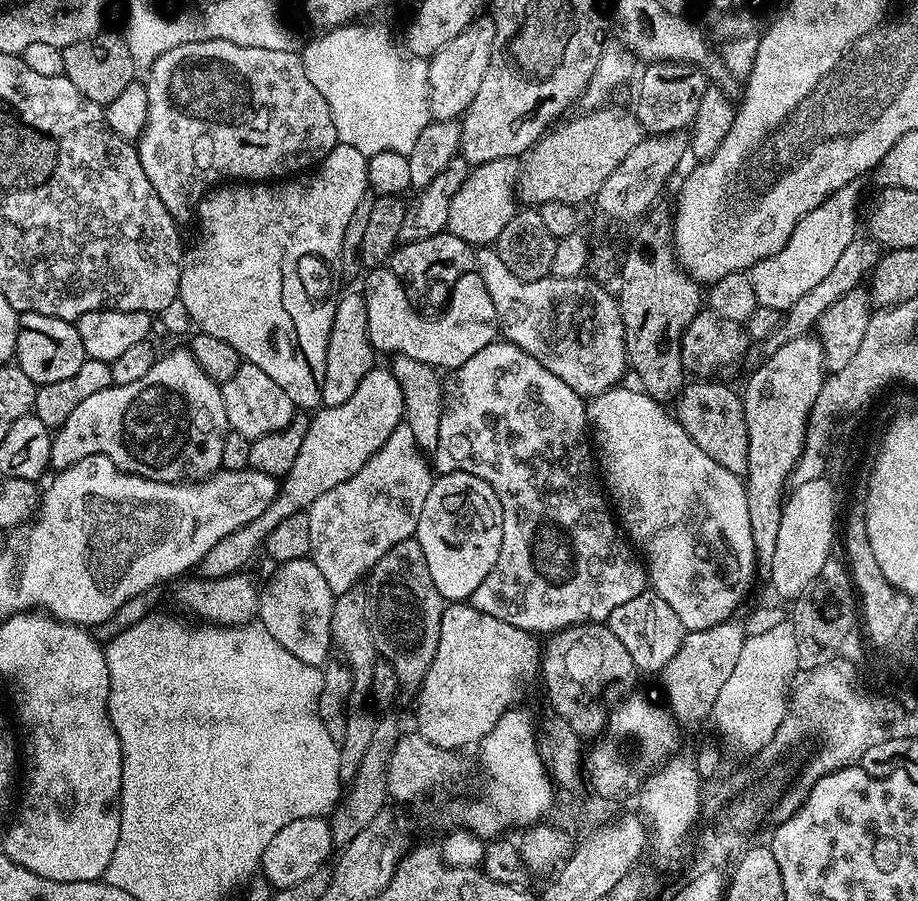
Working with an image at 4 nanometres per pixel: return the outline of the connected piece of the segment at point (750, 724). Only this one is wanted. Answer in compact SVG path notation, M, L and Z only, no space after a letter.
M791 619L763 634L745 637L741 656L729 680L721 687L712 715L721 732L736 747L757 754L772 740L788 708L790 680L799 668L797 635Z

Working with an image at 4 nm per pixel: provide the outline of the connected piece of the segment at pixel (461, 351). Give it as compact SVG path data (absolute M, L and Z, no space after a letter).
M391 267L374 268L367 275L363 277L362 295L366 302L368 337L377 353L400 353L420 363L428 363L437 370L454 370L462 366L466 358L474 358L482 346L497 339L500 324L496 321L494 302L486 290L486 282L482 282L480 273L475 270L462 274L462 278L452 285L447 297L448 309L433 320L416 313L409 289L401 284Z

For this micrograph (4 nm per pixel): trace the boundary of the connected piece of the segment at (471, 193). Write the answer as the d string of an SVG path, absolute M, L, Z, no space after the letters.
M502 158L475 165L450 202L447 231L473 246L495 245L498 234L502 234L503 228L518 211L518 181L521 171L521 161L516 158Z

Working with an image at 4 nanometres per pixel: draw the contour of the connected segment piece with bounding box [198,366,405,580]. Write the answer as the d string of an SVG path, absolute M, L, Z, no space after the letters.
M373 366L366 374L366 378L362 378L362 382L358 382L358 390L354 390L354 394L350 394L350 398L346 398L346 402L329 408L321 407L309 419L306 438L302 438L298 458L294 458L294 466L290 466L288 473L279 481L276 500L270 502L270 506L266 506L266 510L262 514L258 514L258 518L254 518L254 522L226 534L226 538L222 538L218 542L214 542L214 546L210 546L210 550L200 560L199 575L205 580L213 580L243 573L247 569L244 567L247 566L248 559L256 551L258 553L261 551L264 539L270 534L270 530L274 530L274 526L278 526L278 522L282 522L282 518L290 518L290 514L305 511L315 500L322 498L322 494L326 494L326 490L334 490L334 486L338 486L338 482L346 482L346 478L354 478L354 474L358 474L358 470L362 470L362 466L366 466L366 462L370 462L372 455L382 447L386 438L390 438L392 431L404 419L404 400L400 384L387 367Z

